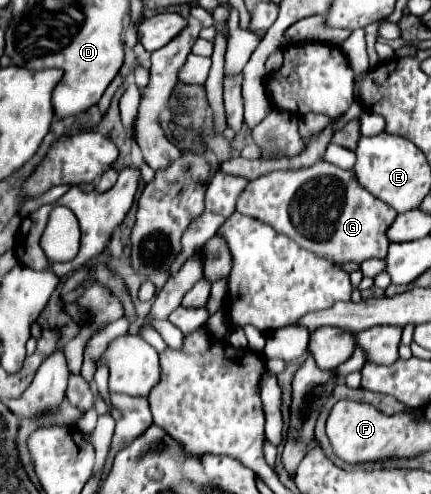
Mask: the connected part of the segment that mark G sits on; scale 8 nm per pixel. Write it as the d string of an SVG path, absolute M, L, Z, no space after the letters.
M324 160L304 170L270 172L252 180L238 198L236 210L270 224L304 250L338 264L384 258L390 244L386 228L398 216L394 208L364 190L352 170L342 170Z

